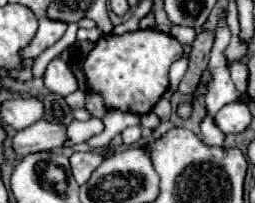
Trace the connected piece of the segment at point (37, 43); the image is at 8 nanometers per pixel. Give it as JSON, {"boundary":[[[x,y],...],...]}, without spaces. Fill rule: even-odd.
{"boundary":[[[41,18],[39,20],[39,30],[37,30],[35,38],[31,40],[31,46],[27,46],[23,50],[23,58],[27,58],[27,60],[37,58],[45,48],[53,46],[65,34],[65,30],[67,30],[67,22]]]}

